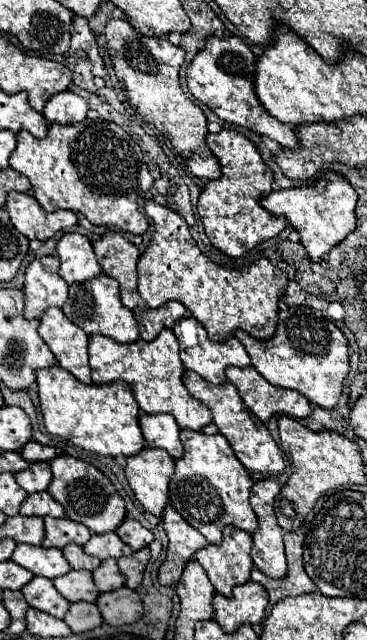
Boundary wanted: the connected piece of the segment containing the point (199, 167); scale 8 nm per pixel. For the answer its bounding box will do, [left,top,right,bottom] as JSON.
[104,19,218,179]

